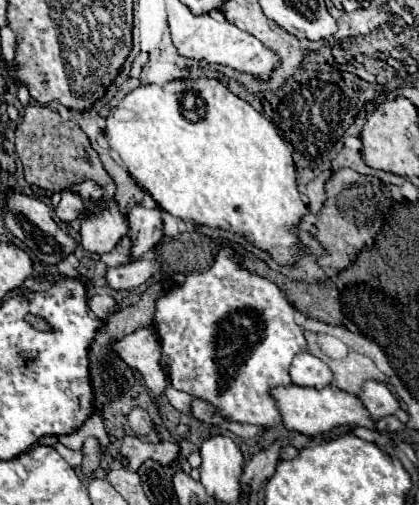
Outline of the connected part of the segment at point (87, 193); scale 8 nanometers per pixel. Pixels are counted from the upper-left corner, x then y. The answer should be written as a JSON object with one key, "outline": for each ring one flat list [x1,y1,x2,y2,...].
{"outline":[[87,180,83,184,75,184,73,190,83,194,85,200,91,200,91,198,93,200,101,200,101,196,103,196,103,190,99,190,99,186,95,186,95,182,91,182,91,180]]}

